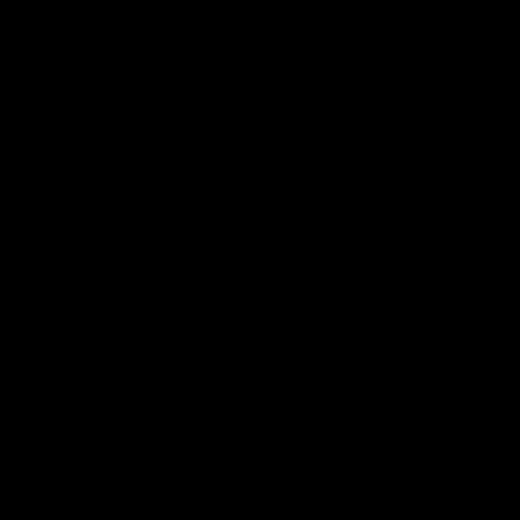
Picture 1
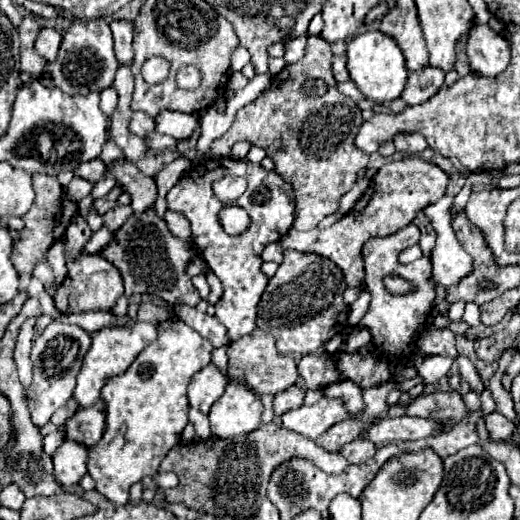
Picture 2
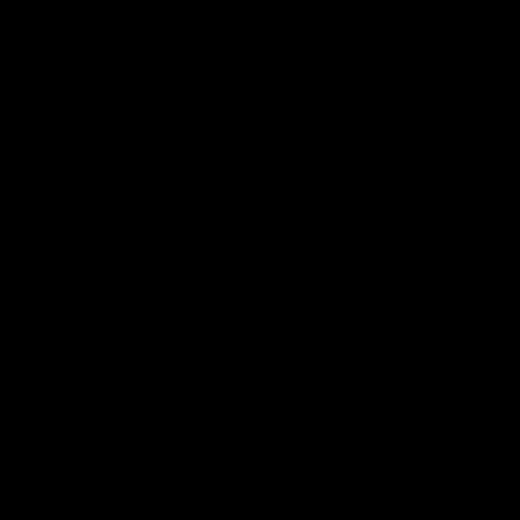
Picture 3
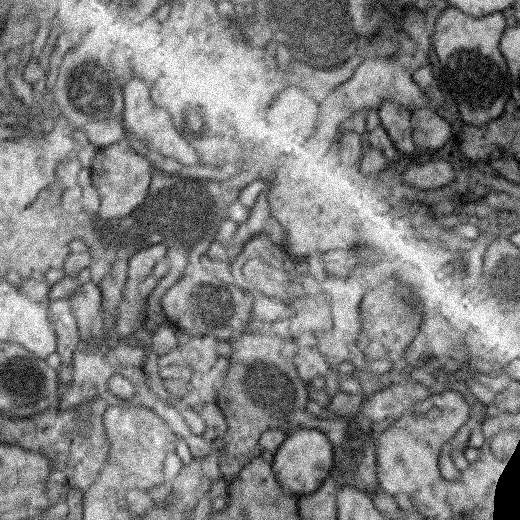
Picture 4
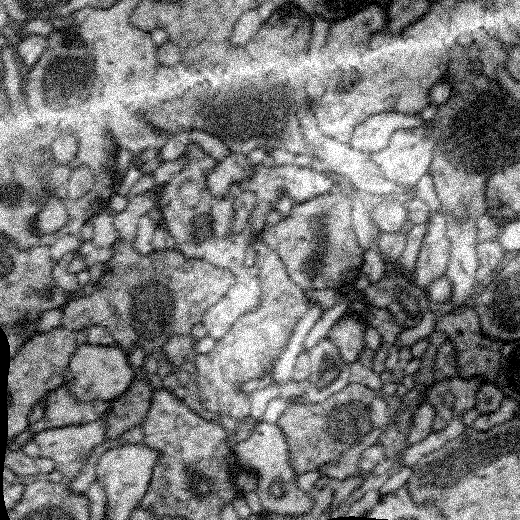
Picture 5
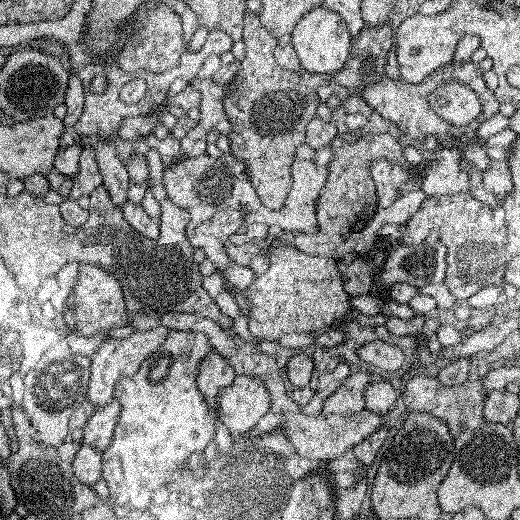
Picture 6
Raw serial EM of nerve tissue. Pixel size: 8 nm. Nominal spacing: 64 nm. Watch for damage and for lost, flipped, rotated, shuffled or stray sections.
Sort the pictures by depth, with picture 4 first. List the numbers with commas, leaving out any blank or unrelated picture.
4, 6, 5, 2

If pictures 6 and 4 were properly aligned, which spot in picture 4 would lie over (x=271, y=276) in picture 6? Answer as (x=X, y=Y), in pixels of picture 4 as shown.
(x=292, y=225)

